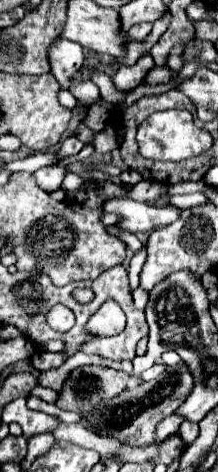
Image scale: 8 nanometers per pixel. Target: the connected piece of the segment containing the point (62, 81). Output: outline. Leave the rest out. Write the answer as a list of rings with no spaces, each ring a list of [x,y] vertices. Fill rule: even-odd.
[[[59,37],[49,45],[49,61],[51,61],[51,73],[55,75],[59,85],[67,89],[69,79],[83,65],[83,49],[79,43]]]

